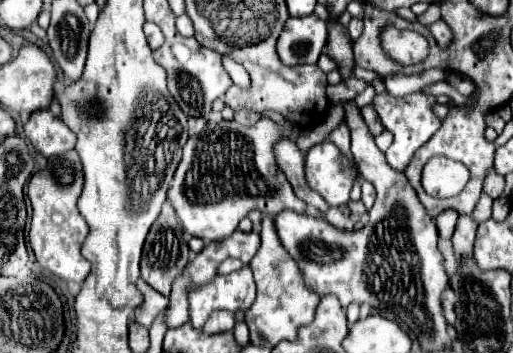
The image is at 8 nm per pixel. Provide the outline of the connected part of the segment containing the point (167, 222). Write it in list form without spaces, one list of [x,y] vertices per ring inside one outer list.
[[[158,218],[150,232],[148,232],[148,238],[144,242],[144,250],[142,250],[142,262],[140,262],[140,272],[142,272],[142,278],[154,288],[158,290],[160,294],[164,296],[170,296],[170,284],[172,280],[182,274],[184,266],[188,264],[190,260],[190,250],[188,250],[188,244],[184,240],[184,234],[182,234],[182,224],[178,222],[178,218]]]

